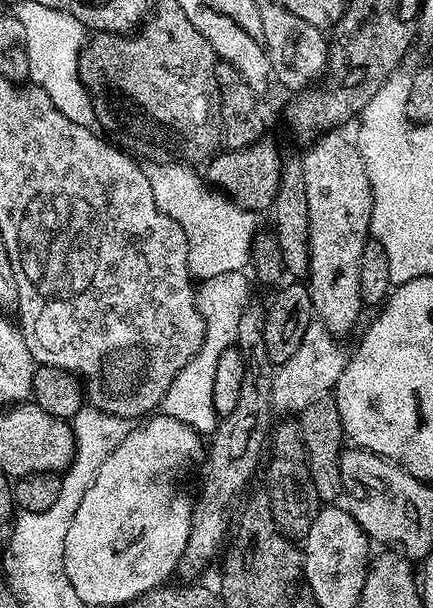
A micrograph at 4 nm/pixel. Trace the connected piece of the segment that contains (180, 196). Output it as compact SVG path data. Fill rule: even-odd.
M183 161L151 163L146 172L149 185L153 185L153 201L157 201L157 209L161 213L173 217L173 221L185 229L189 269L196 280L243 271L250 264L251 246L261 227L255 220L258 219L256 212L246 211L226 195L216 193L204 182L200 172L198 175L191 167L194 166Z

